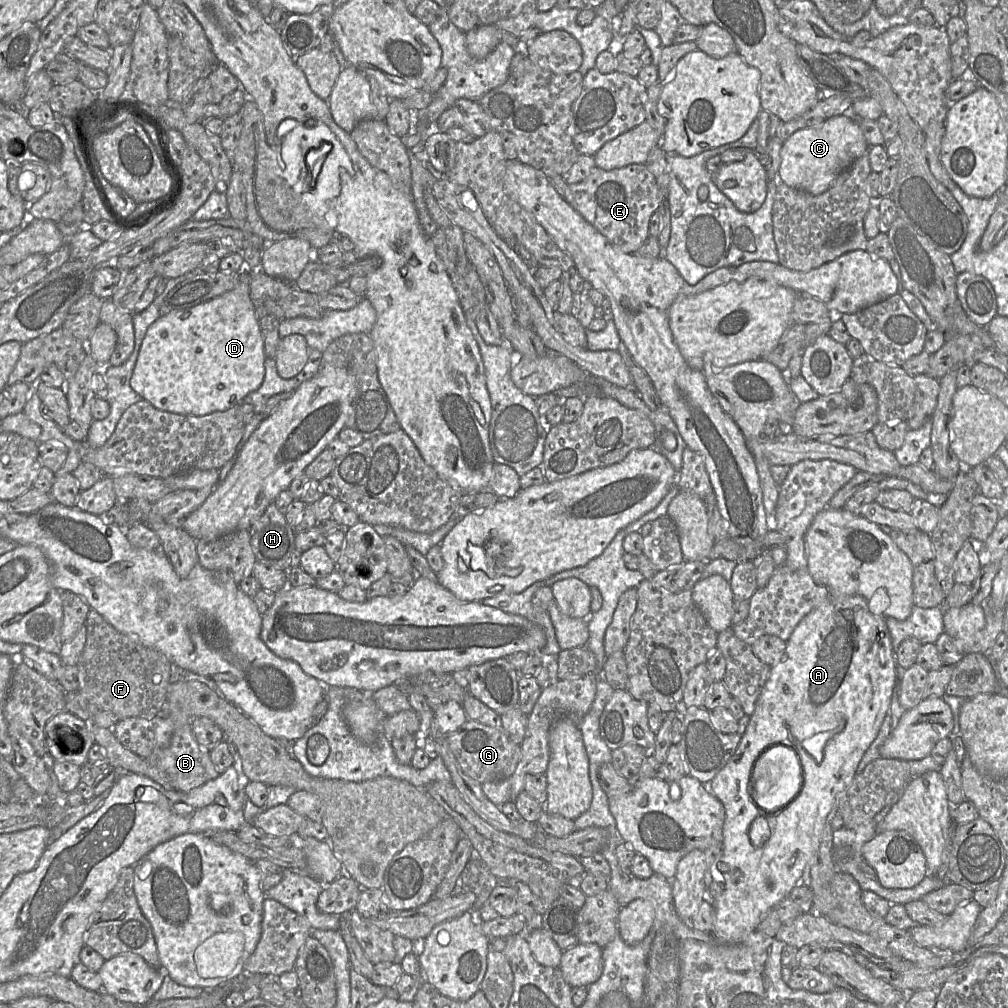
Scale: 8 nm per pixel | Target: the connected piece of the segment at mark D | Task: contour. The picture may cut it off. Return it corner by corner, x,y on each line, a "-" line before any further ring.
245,268
240,271
239,282
233,290
191,308
172,311
166,315
160,316
152,323
145,334
139,350
137,361
130,378
131,388
153,407
162,411
181,415
205,416
217,411
226,411
236,405
242,405
244,397
257,390
263,383
265,376
265,360
267,358
264,352
264,342
260,331
259,319
256,315
255,306
250,298
250,281
251,271

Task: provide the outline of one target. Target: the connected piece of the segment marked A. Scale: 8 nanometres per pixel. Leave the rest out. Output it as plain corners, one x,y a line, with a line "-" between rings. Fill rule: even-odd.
860,595
847,597
843,600
833,600
829,598
826,602
812,610
794,629
789,639
786,641
786,649
776,664
770,666
769,677
763,687
763,690
756,701
754,713
752,714
745,734
732,757
727,764
720,770
714,779
707,786
709,791
714,794
725,808
725,821
722,828
722,854
717,862
717,869
724,877
724,890
721,895
713,899
713,909
715,914
714,927
712,934
715,939
723,944
741,943
751,932
755,931
759,923
766,914
775,909
775,906
784,898
789,896
791,890
797,884
805,884
810,887
810,861
816,855
821,843
821,836
827,820
832,820
837,812
838,804
844,793
851,785
856,776
856,769
864,753
870,747
877,737
884,718
886,717
891,697
895,685
898,683
898,665
895,659
895,651
892,646
891,635
882,616
873,615
868,607
868,602
-
781,744
794,749
803,772
803,789
800,795
783,810
777,813
765,813
753,800
752,795
752,771
758,758
768,748
773,745
-
764,815
769,828
770,837
760,847
755,847
749,838
749,828
753,820

